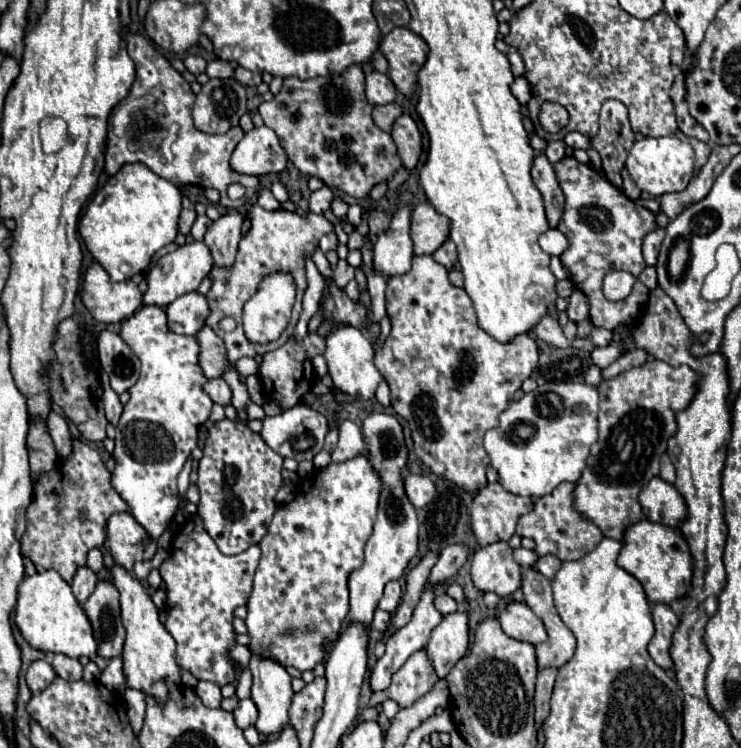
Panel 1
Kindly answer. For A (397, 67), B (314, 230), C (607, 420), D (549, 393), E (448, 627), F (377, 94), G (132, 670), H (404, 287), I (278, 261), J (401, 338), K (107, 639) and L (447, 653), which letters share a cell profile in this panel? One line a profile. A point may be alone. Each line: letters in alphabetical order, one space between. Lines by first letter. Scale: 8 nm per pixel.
A
B I
C
D
E L
F
G
H J
K

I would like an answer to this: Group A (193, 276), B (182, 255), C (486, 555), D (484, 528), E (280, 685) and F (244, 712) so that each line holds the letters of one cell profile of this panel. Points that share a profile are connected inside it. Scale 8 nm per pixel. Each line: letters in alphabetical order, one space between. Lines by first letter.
A B
C
D
E
F

